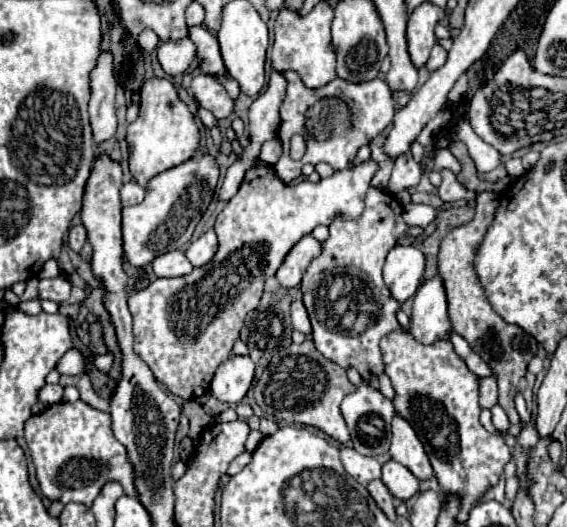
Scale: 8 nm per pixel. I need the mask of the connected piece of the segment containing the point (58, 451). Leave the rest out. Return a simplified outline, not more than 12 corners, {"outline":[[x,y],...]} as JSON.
{"outline":[[85,401],[25,421],[41,491],[91,505],[135,495],[111,417]]}

